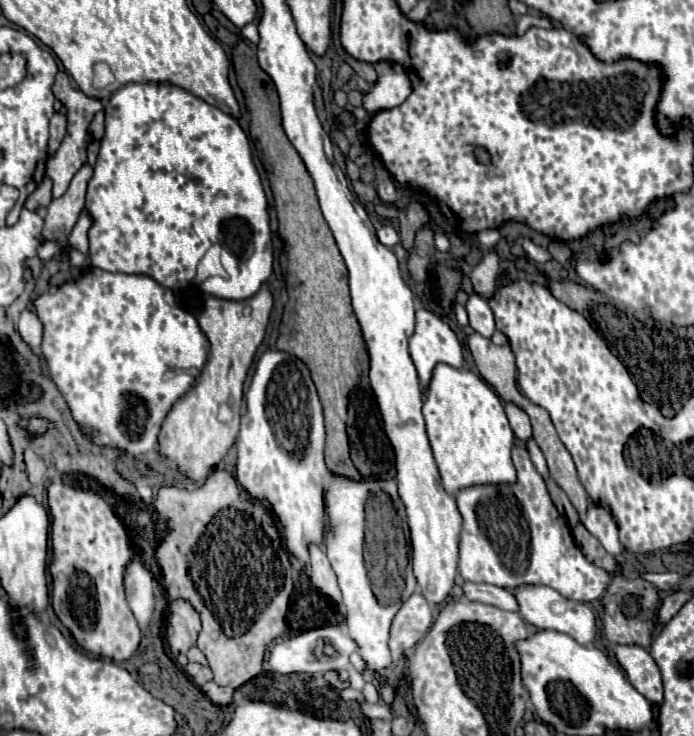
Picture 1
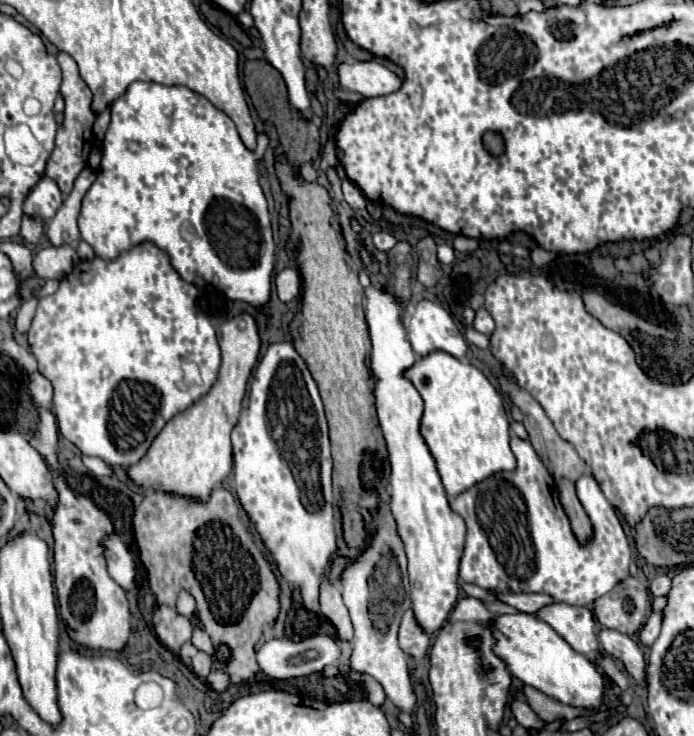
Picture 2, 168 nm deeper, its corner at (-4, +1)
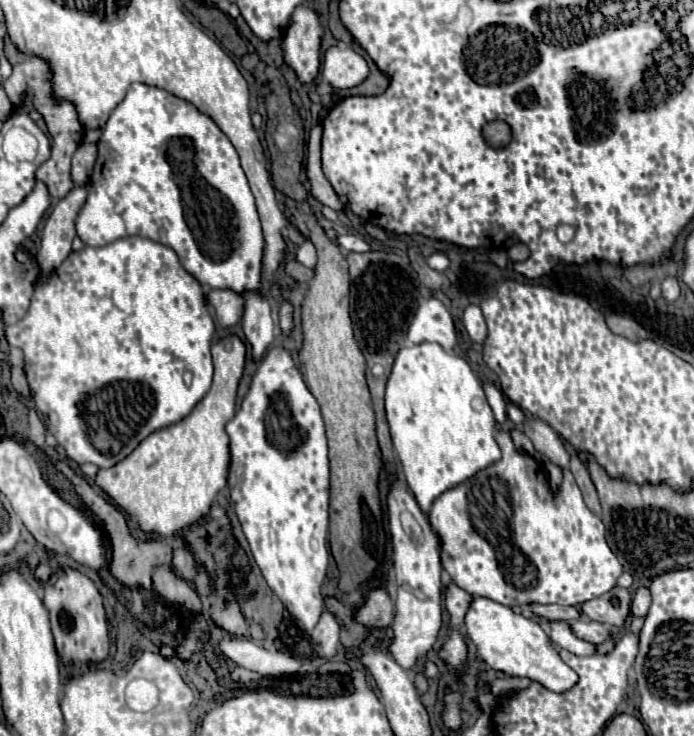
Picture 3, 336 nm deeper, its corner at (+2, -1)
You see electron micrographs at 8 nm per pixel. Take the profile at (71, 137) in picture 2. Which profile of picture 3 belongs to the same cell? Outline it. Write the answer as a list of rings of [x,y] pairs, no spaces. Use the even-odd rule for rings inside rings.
[[[29,56],[25,62],[13,66],[13,74],[3,82],[3,88],[5,88],[5,92],[7,92],[7,96],[9,96],[9,100],[13,104],[19,104],[21,98],[23,98],[25,88],[31,88],[31,92],[33,92],[33,104],[43,114],[43,118],[47,122],[47,128],[49,128],[49,134],[53,138],[53,142],[51,142],[51,158],[45,164],[39,166],[37,180],[45,182],[47,188],[49,188],[49,194],[55,200],[59,200],[59,198],[63,198],[75,186],[75,182],[71,178],[71,156],[75,154],[75,150],[81,144],[83,126],[79,122],[79,116],[77,116],[77,110],[75,110],[73,102],[59,100],[59,98],[53,96],[51,76],[53,76],[53,70],[51,70],[51,66],[49,66],[47,60],[43,60],[39,56]]]

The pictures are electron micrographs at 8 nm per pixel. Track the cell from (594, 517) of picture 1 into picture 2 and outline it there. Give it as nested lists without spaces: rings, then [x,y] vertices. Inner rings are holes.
[[[511,436],[511,450],[517,458],[513,472],[497,472],[449,502],[467,524],[459,578],[499,594],[543,592],[557,602],[591,606],[629,576],[631,547],[615,508],[603,498],[593,476],[581,477],[575,483],[576,493],[592,523],[593,536],[587,544],[579,544],[557,498],[555,482],[531,442]]]

